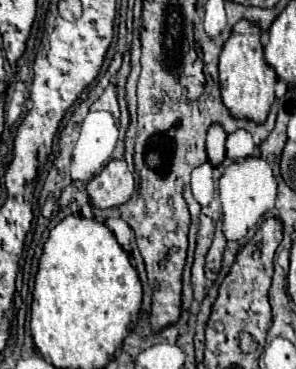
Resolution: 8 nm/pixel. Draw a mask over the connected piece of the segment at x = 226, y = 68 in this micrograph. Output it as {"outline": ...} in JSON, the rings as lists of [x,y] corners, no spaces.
{"outline":[[[240,20],[220,54],[220,90],[224,106],[228,108],[228,112],[232,112],[232,118],[264,124],[274,102],[274,84],[276,72],[264,60],[260,28],[250,24],[248,20]]]}

